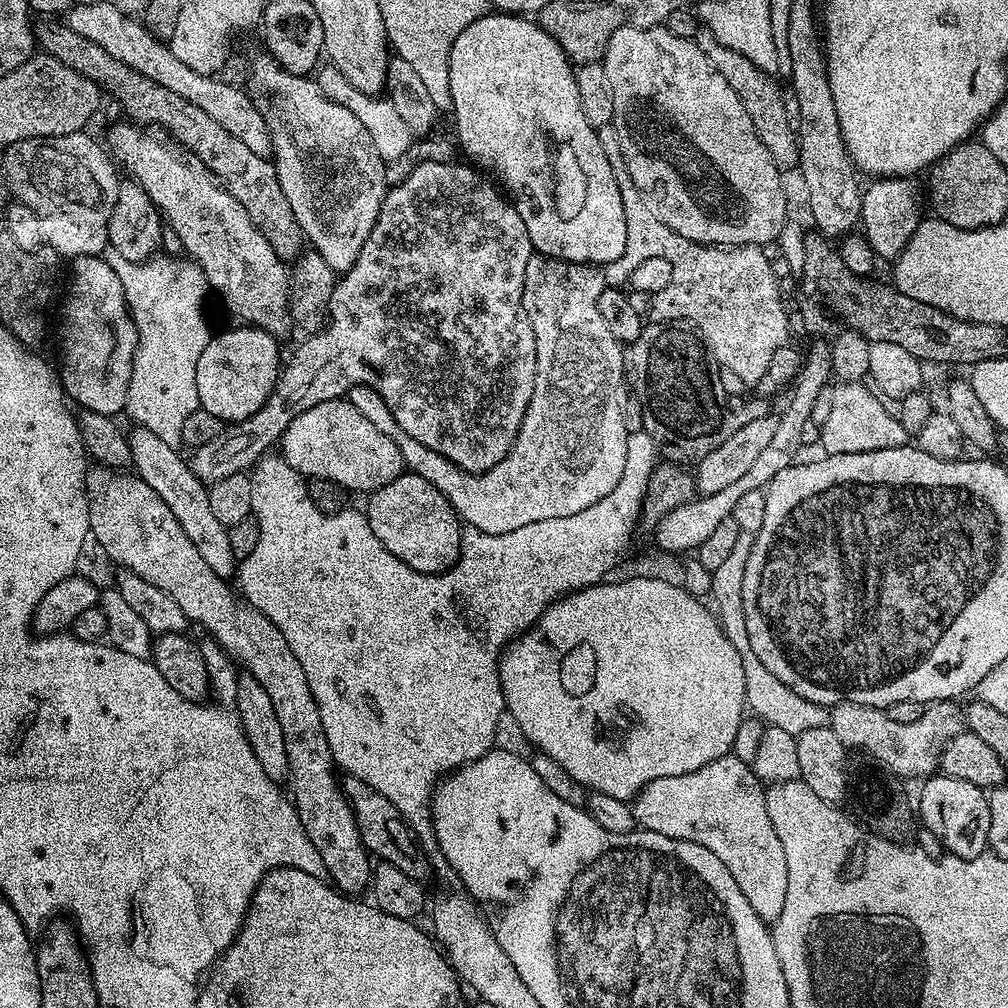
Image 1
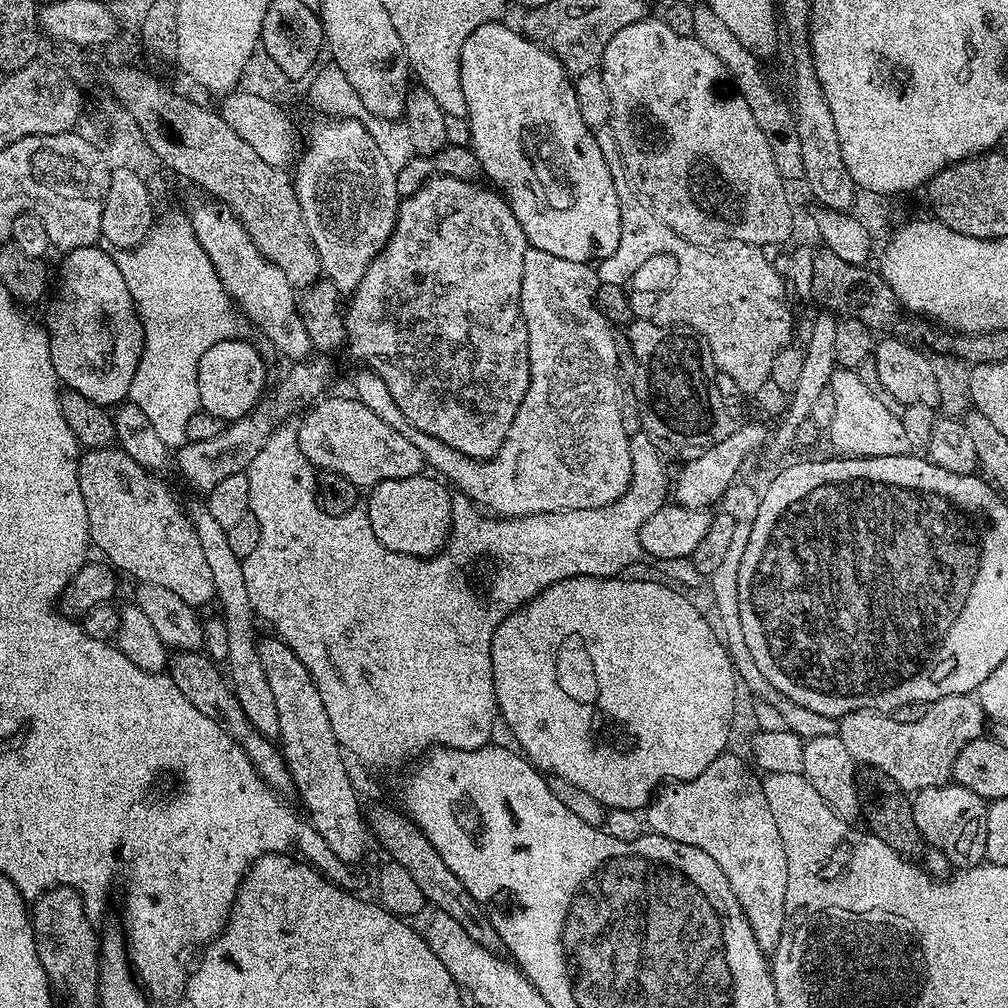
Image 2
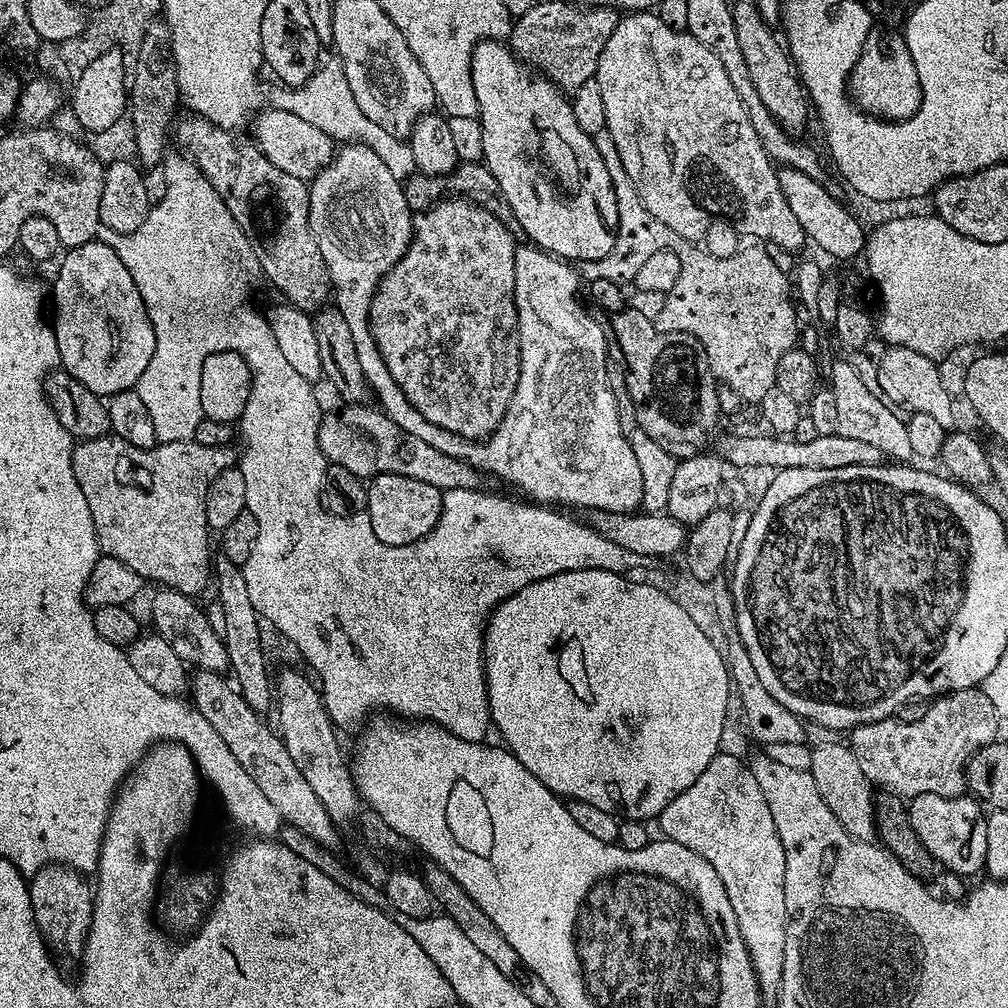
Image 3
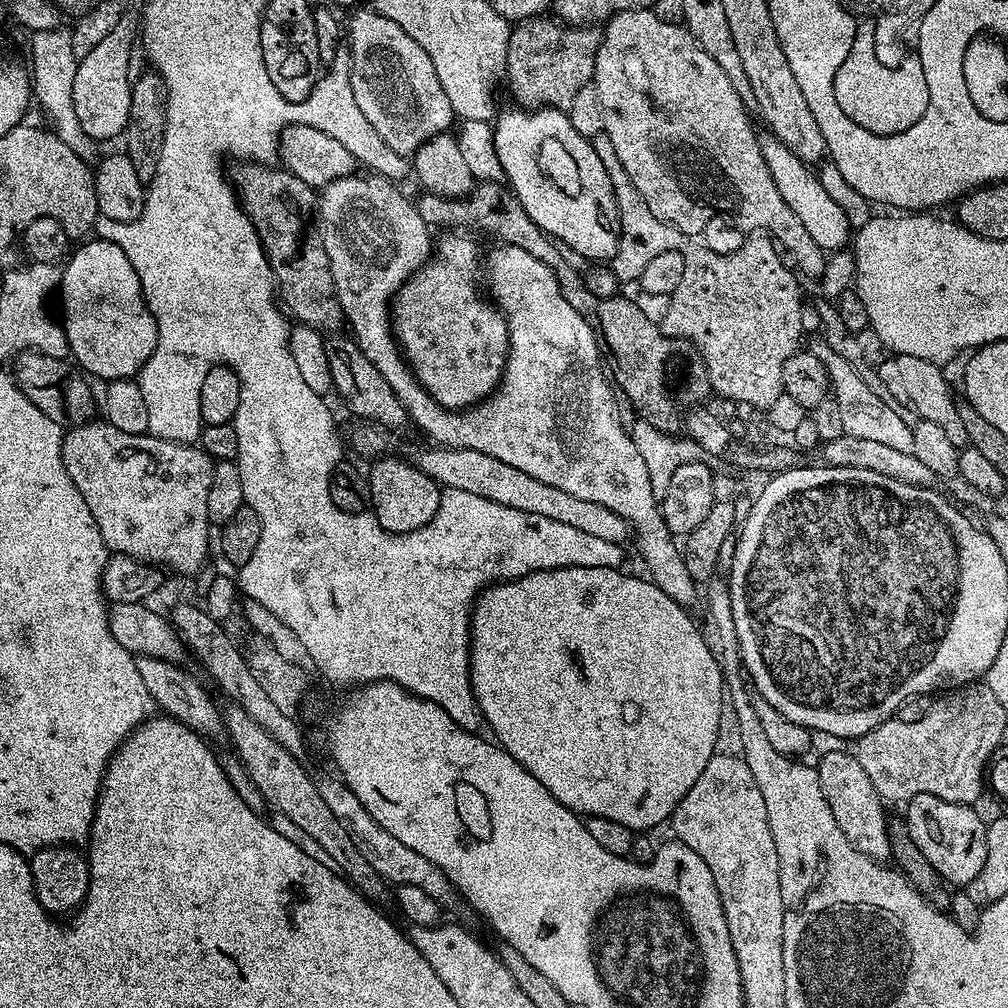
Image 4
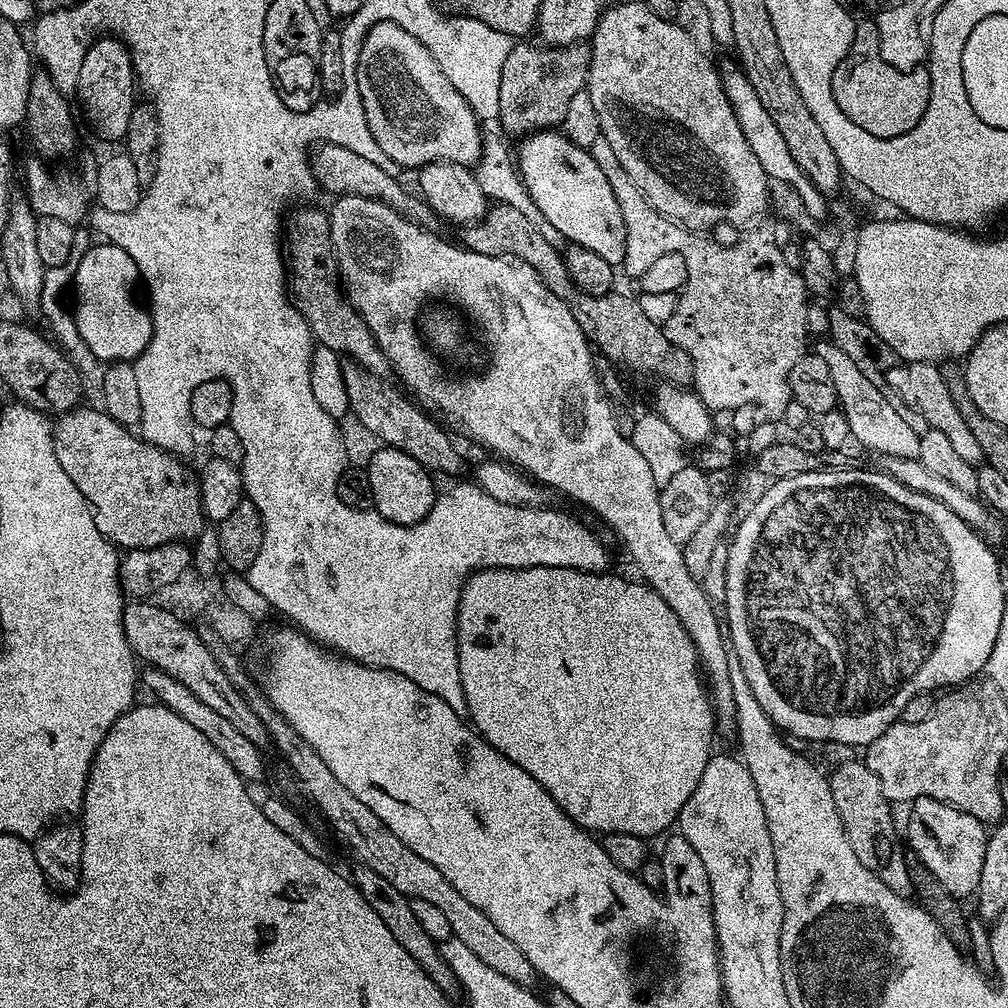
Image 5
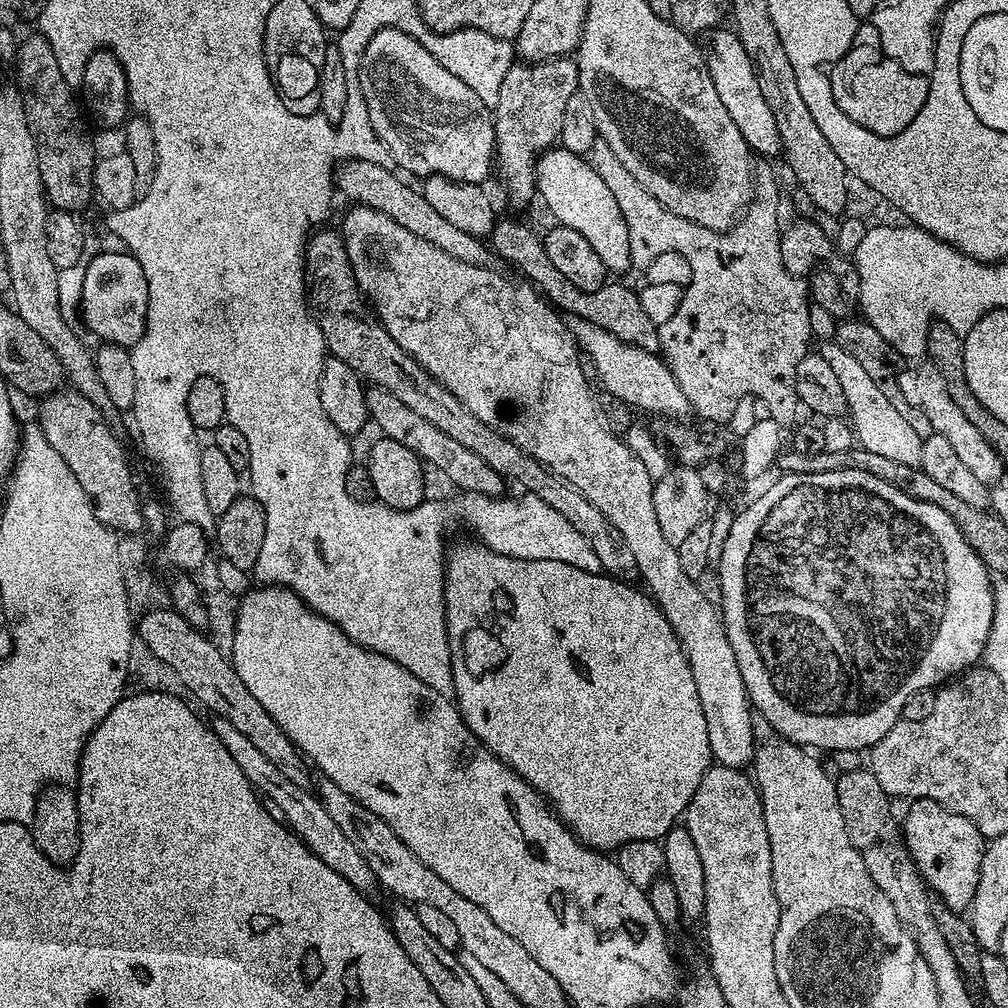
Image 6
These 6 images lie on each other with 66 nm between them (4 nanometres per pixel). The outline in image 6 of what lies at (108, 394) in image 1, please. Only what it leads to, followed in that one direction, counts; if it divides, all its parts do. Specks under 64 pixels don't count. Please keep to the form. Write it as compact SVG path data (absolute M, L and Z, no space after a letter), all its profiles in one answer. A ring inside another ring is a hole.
M103 250L89 261L86 278L82 284L80 310L82 324L85 324L97 336L97 341L131 349L132 345L145 339L148 330L148 287L146 286L146 274L142 266L138 266L138 258L134 258L127 250L120 251Z

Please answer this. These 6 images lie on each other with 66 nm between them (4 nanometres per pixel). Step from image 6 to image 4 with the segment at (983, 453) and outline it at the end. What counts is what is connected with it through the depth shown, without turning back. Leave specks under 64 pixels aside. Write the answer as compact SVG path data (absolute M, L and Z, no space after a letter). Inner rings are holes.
M910 354L889 355L879 366L879 375L889 397L907 402L915 409L919 419L935 422L941 430L946 430L950 442L964 446L968 444L966 426L962 426L958 400L952 397L952 388L948 385L944 372L945 369L941 365L926 362L926 358L910 358Z

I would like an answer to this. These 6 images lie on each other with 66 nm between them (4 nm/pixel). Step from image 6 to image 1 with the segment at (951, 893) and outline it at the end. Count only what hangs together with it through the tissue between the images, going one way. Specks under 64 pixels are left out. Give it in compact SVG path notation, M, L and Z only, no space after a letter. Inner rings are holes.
M933 774L921 784L924 785L920 788L918 820L928 827L930 835L936 836L943 851L967 860L985 855L990 834L990 806L985 789L974 786L974 782L962 782L962 778L943 774Z

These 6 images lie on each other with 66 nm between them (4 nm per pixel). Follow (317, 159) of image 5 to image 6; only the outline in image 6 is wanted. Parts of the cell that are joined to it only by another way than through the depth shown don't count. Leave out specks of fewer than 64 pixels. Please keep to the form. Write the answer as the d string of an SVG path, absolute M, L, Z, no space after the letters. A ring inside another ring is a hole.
M348 158L335 169L334 184L344 196L349 196L352 202L359 202L363 207L373 208L398 222L398 226L406 226L410 234L418 234L418 238L426 238L438 250L442 250L452 258L458 258L466 265L491 267L494 262L493 253L485 244L481 237L467 234L460 230L458 226L453 226L447 218L442 218L430 202L426 202L423 191L419 187L411 188L408 184L403 184L396 177L397 173L391 168L383 168L374 162L366 162L359 158Z

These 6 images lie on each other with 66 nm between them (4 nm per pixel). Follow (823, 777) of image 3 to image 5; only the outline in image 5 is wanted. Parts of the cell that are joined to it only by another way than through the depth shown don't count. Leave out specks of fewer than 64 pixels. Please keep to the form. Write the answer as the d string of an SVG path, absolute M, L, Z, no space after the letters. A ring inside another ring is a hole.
M860 758L835 765L831 771L828 776L830 794L834 798L834 806L838 810L846 838L854 849L854 854L858 854L858 862L862 862L866 870L882 878L882 882L886 882L890 890L907 893L912 887L910 860L906 855L901 829L900 832L896 829L896 820L892 817L893 805L886 794L882 794L882 782L874 778L874 770L870 770Z

